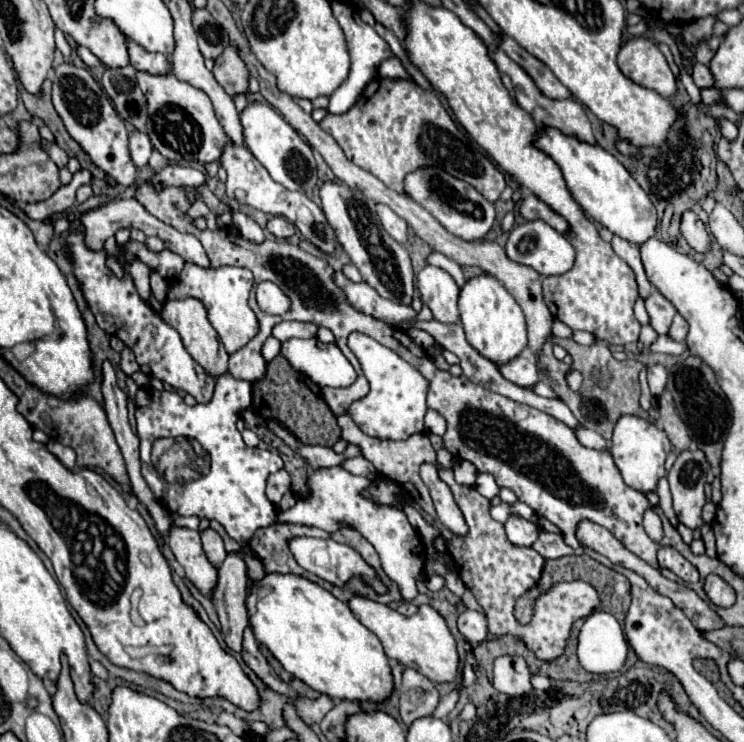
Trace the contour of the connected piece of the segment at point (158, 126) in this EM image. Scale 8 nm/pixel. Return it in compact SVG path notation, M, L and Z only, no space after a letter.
M136 72L136 82L148 100L148 124L146 134L152 146L166 156L170 162L198 160L202 164L214 162L220 158L224 144L228 144L228 136L220 122L216 120L212 102L198 88L178 80L172 72L168 74L148 74Z

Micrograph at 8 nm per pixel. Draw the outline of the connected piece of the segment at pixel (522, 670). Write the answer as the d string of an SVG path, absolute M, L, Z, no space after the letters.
M500 656L494 662L494 688L506 696L524 696L532 692L530 670L520 656Z

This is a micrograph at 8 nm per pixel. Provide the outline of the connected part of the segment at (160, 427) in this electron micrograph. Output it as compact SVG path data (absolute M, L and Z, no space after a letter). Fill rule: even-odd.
M230 374L216 378L216 390L208 404L186 406L178 392L158 392L154 388L138 388L136 392L136 434L140 438L140 462L142 476L150 486L154 498L168 506L170 512L180 516L198 516L208 520L218 520L230 538L234 538L240 546L248 544L252 534L258 528L266 528L276 524L278 510L266 498L266 478L272 472L278 472L284 464L278 452L248 448L236 430L236 420L242 410L246 410L252 402L252 384L244 380L236 380ZM156 436L188 436L204 444L204 450L210 454L210 472L200 480L192 480L192 484L164 484L160 476L156 476L156 468L148 464L148 448L152 448L152 440Z

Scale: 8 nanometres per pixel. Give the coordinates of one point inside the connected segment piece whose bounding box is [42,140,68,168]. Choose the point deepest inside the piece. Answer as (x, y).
(56, 153)

